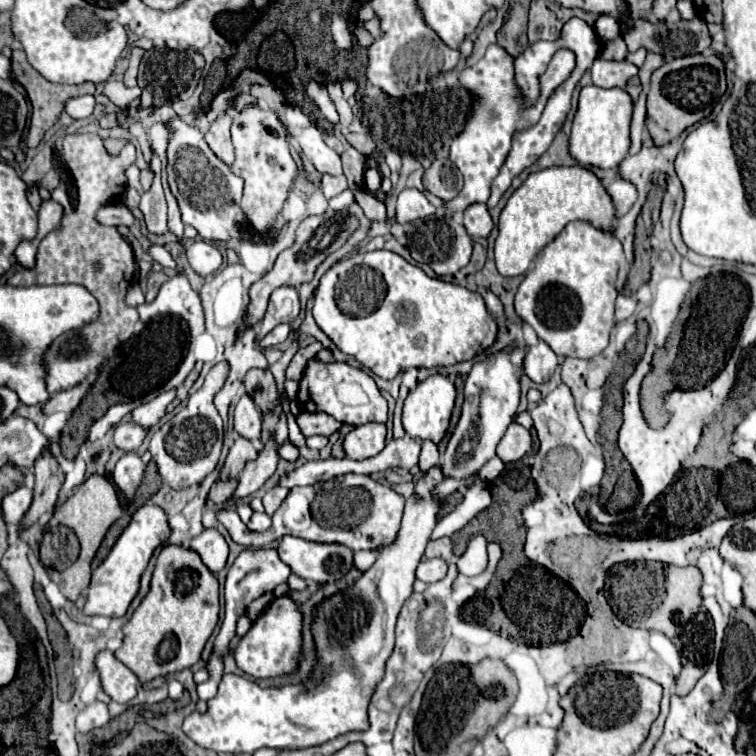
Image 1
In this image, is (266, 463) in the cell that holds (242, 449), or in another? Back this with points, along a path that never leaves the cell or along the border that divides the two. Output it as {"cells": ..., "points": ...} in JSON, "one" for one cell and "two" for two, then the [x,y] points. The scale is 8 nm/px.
{"cells":"two","points":[[237,480],[239,479],[241,472],[244,470],[244,467],[249,462],[255,461],[258,458],[258,449]]}

